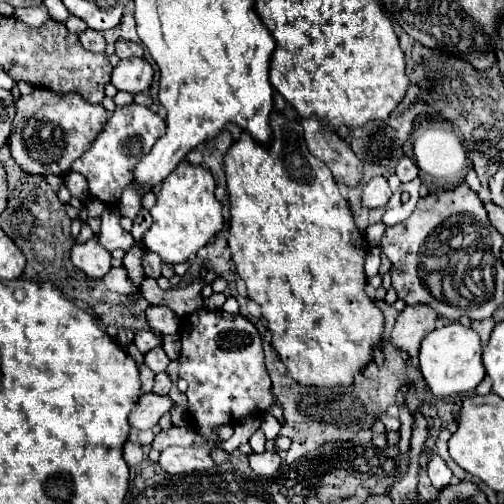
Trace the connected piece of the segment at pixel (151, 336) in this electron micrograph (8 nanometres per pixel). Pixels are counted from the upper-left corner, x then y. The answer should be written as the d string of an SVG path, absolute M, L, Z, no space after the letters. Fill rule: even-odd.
M140 330L140 332L136 332L136 336L134 336L134 344L136 344L138 350L144 354L144 352L160 346L160 344L162 344L162 338L160 338L160 334L154 334L152 330Z

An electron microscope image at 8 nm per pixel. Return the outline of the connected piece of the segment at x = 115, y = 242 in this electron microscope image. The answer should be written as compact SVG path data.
M106 208L104 210L104 220L102 220L102 226L100 226L100 232L94 234L94 238L98 240L98 244L110 252L114 252L116 248L122 248L124 252L132 248L134 244L134 238L130 232L122 230L120 226L120 210L118 208Z

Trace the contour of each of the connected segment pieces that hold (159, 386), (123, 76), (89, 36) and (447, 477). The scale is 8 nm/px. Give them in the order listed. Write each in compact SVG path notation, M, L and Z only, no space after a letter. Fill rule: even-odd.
M168 372L156 374L156 384L154 384L154 392L156 394L168 394L172 386L174 386L174 382L172 382L172 378L170 378Z
M126 58L114 66L112 84L118 90L138 94L150 88L152 76L154 76L154 70L144 58Z
M86 30L86 32L82 32L82 34L80 34L80 42L82 42L82 46L84 46L86 50L90 50L90 52L104 52L104 50L106 50L106 42L104 42L102 34L96 32L96 30Z
M432 454L428 460L428 476L432 480L432 486L436 486L438 490L446 488L452 482L452 472L438 454Z

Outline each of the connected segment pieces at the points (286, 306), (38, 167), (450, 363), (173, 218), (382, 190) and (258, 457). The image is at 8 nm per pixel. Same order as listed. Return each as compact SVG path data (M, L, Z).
M286 116L270 118L272 128L272 140L270 144L256 142L246 130L242 130L240 138L234 140L234 144L228 148L224 156L224 174L228 182L228 194L230 194L230 238L228 248L232 252L232 262L236 266L236 274L246 284L246 296L262 306L262 316L268 322L268 330L272 334L272 346L276 348L280 360L288 368L288 374L298 384L310 384L310 386L350 386L354 382L354 376L370 362L372 348L382 346L382 330L384 330L384 316L380 308L376 308L374 300L370 300L364 292L366 274L364 274L364 256L366 256L366 244L360 234L360 230L354 224L352 212L348 208L348 202L344 200L338 184L330 176L330 170L326 164L322 164L316 156L310 154L304 142L304 130L300 122L288 122Z
M34 88L32 94L20 96L16 100L14 128L8 138L8 148L16 164L26 174L66 176L70 172L72 160L82 156L106 120L108 112L102 104L90 104L76 92L58 94L46 88Z
M452 322L448 326L432 330L420 346L420 370L426 380L428 392L432 392L436 398L456 396L474 390L484 378L478 334L472 328L464 328L460 322Z
M180 162L176 170L162 182L158 192L156 206L150 210L154 222L144 234L144 246L150 252L156 252L166 264L180 264L194 256L202 246L216 236L222 226L222 206L214 196L216 182L208 170L188 162Z
M384 176L372 178L362 190L362 206L364 208L382 208L392 196L388 180Z
M266 450L262 454L250 454L250 468L254 468L254 472L258 476L270 478L276 474L278 466L280 466L280 456L276 450Z

